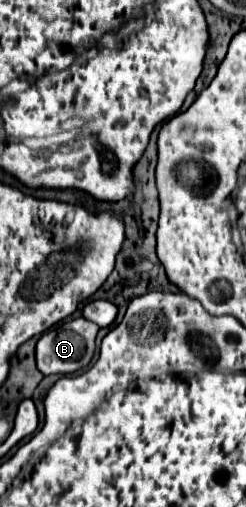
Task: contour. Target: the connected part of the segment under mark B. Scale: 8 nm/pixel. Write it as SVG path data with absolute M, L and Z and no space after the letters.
M84 317L66 321L66 323L60 323L60 325L48 329L38 339L38 345L36 345L36 363L38 363L40 373L42 375L52 375L52 373L70 375L70 373L86 367L94 355L94 339L96 339L98 329L100 327L96 323L92 323Z

